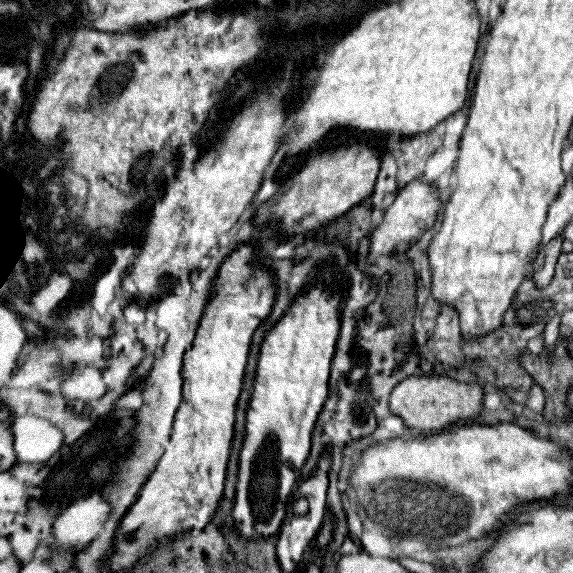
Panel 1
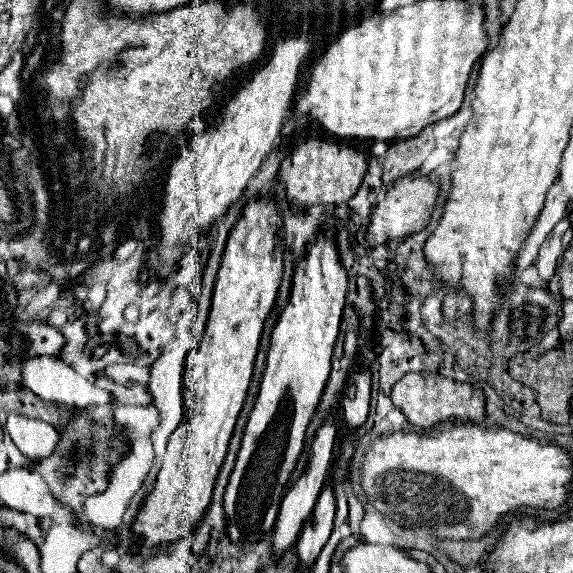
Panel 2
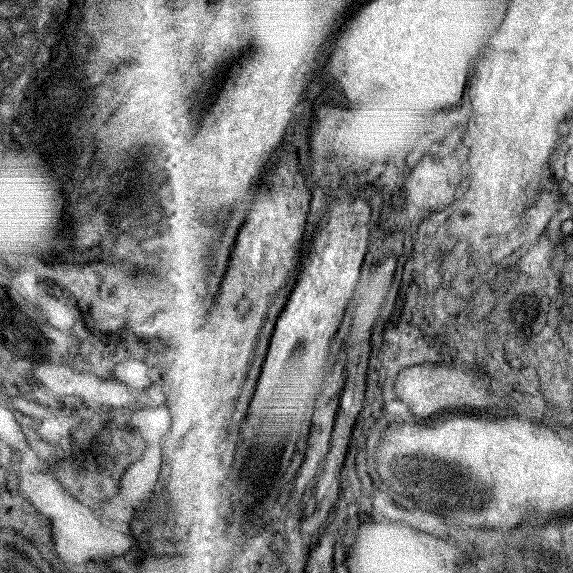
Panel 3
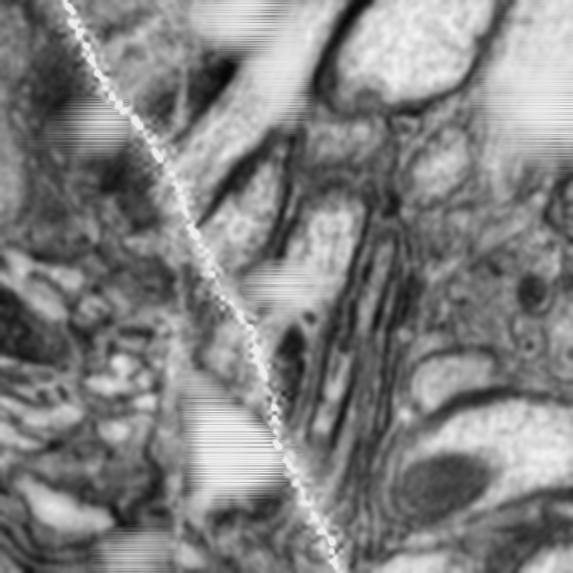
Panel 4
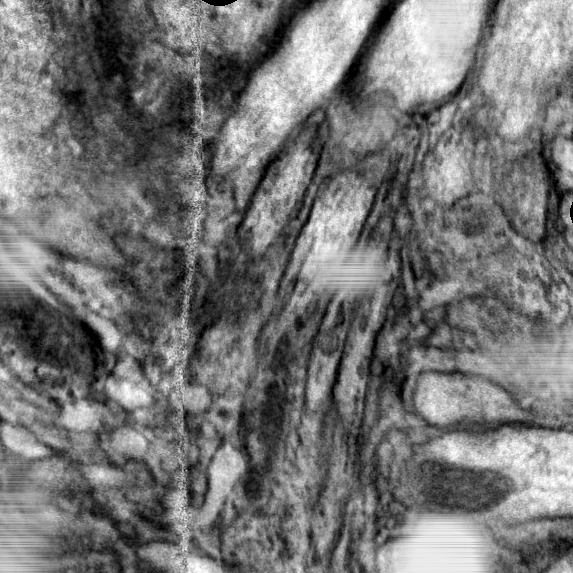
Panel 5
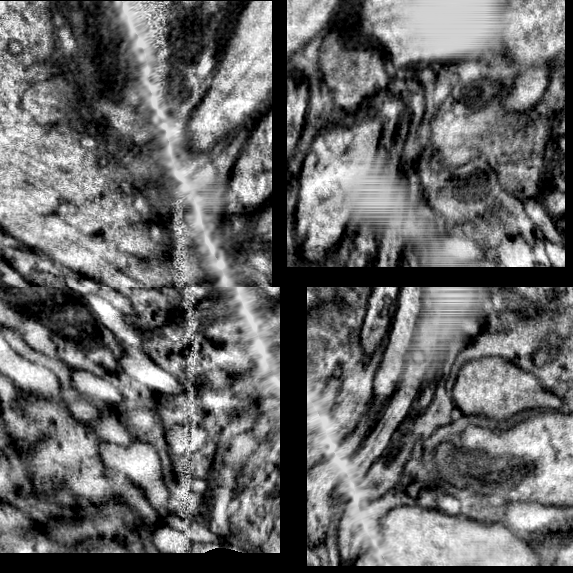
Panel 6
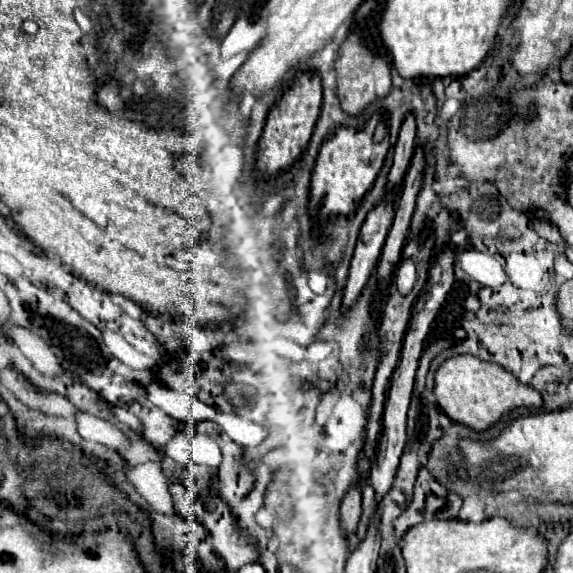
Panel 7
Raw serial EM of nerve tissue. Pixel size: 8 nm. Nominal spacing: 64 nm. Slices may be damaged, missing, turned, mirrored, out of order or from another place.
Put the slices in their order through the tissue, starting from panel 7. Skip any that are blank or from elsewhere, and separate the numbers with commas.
7, 6, 5, 4, 3, 2, 1

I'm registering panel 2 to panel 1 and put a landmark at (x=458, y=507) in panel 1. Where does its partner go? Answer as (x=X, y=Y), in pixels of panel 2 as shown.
(x=446, y=504)

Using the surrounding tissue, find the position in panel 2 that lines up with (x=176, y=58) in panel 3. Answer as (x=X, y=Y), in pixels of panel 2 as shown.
(x=195, y=56)

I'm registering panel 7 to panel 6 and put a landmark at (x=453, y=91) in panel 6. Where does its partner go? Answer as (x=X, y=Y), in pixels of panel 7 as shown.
(x=454, y=116)

